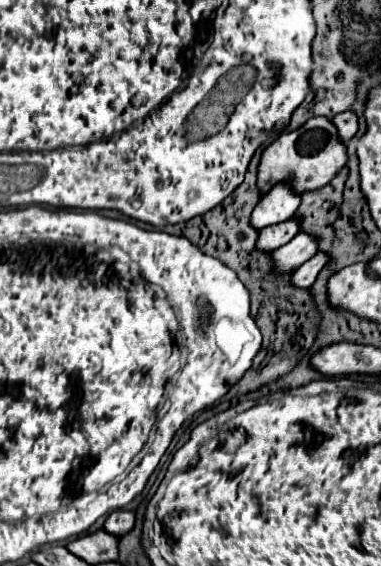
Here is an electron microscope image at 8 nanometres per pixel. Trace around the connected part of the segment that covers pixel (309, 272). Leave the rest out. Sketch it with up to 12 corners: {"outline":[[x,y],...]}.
{"outline":[[326,253],[314,255],[294,271],[290,283],[308,289],[326,265]]}

